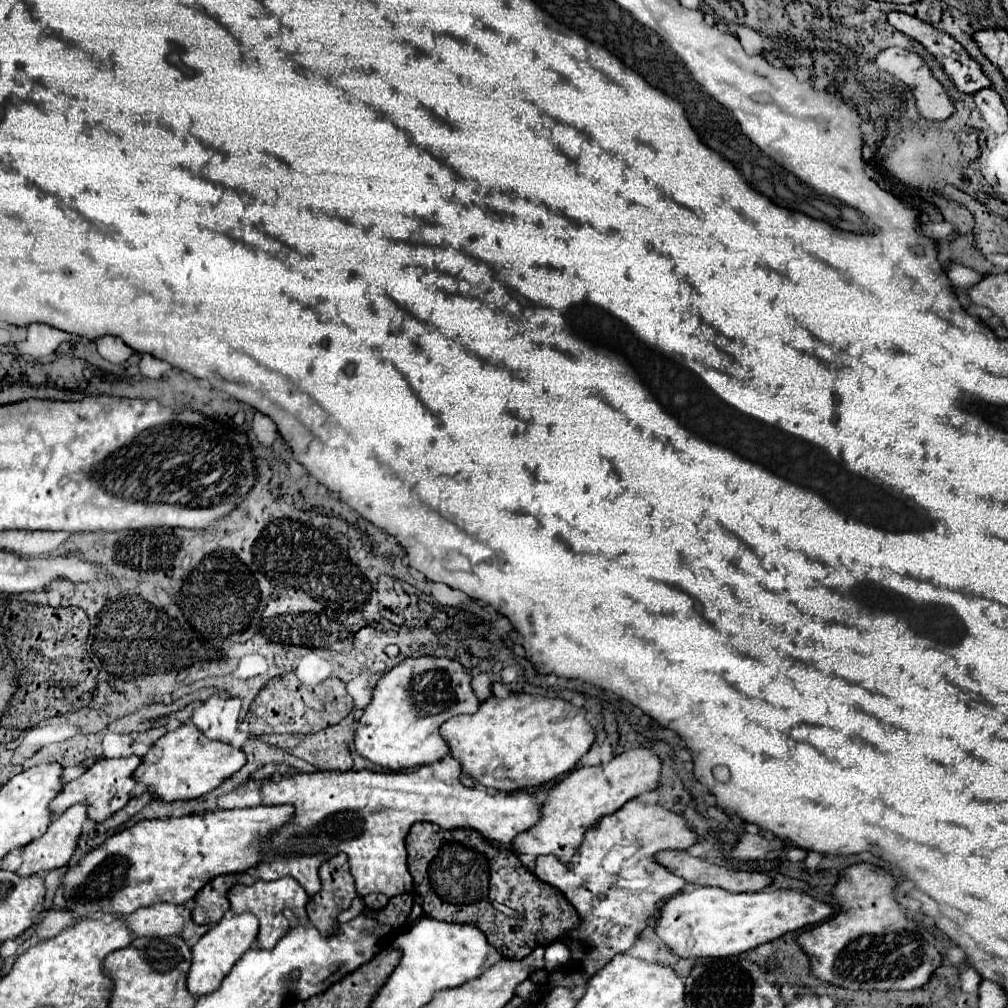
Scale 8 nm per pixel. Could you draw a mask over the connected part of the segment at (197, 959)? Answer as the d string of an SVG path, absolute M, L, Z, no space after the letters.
M233 913L231 917L223 917L193 947L193 963L187 977L187 989L197 997L215 991L225 979L221 975L227 975L231 967L237 963L237 959L241 959L241 955L253 947L257 933L259 933L259 919L253 913L239 913L239 915Z

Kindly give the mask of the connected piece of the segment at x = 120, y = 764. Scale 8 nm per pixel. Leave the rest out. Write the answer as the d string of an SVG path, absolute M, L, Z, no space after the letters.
M137 755L119 757L119 759L105 759L105 757L99 759L81 777L73 779L71 783L67 783L63 787L61 795L57 795L57 799L53 799L53 813L59 815L67 807L71 807L75 803L81 803L81 805L87 805L89 817L93 821L97 821L97 823L105 821L113 813L123 809L127 805L127 801L131 799L131 791L137 787L137 781L133 779L133 773L135 773L139 763L141 763L141 757L137 757Z

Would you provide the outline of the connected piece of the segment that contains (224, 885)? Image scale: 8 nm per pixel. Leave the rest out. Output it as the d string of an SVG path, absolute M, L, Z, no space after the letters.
M231 873L231 875L219 875L213 881L209 881L195 897L197 907L193 909L193 921L199 925L217 923L229 909L229 899L227 899L229 887L237 883L253 883L253 879L247 877L249 877L247 873Z

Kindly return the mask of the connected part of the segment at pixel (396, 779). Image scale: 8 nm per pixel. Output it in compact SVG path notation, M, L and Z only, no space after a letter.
M419 767L411 773L319 771L281 777L277 783L269 779L263 783L263 803L293 805L295 817L267 841L263 859L255 869L265 881L289 875L297 879L309 895L315 895L321 887L317 875L319 865L343 851L361 897L369 893L395 897L413 889L413 879L407 871L405 844L413 823L431 821L439 823L443 829L469 827L483 833L491 843L509 847L517 835L529 831L541 817L543 803L537 801L533 793L483 793L487 791L481 787L467 789L459 781L443 783L435 779L431 767Z

